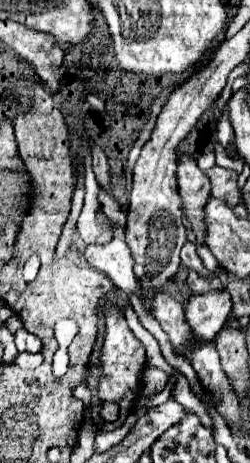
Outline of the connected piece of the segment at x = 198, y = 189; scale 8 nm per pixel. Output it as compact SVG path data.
M189 153L177 155L177 181L179 195L183 199L183 211L187 215L189 227L195 231L197 241L205 241L205 223L203 223L203 207L209 199L211 183L207 175L199 169L197 161Z

